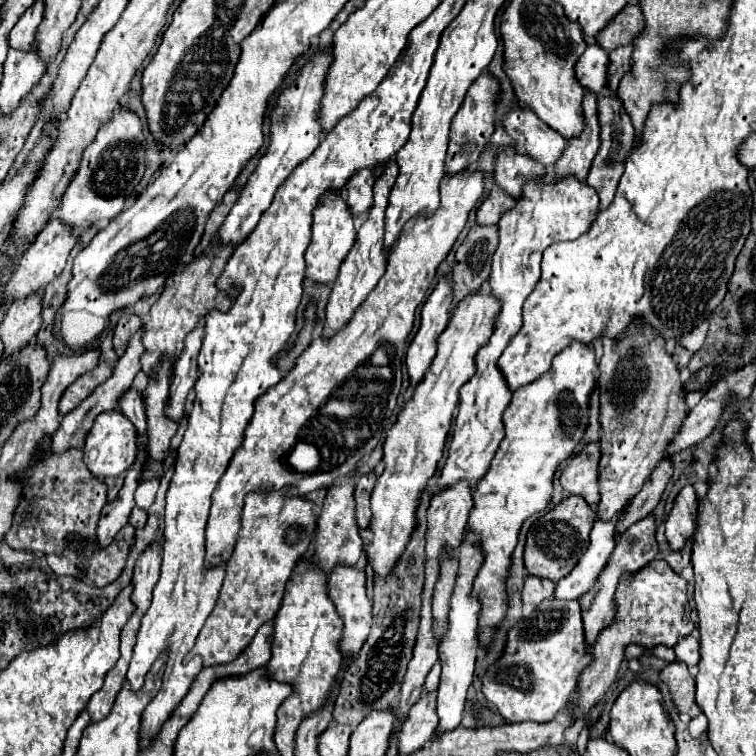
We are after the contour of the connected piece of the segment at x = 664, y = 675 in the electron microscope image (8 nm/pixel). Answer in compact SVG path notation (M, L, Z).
M680 661L668 663L660 671L660 679L668 685L672 699L682 713L686 713L690 717L696 717L700 713L700 707L694 701L694 679L684 663L680 663Z

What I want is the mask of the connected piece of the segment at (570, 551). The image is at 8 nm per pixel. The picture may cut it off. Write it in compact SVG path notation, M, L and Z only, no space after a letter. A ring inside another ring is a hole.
M570 495L532 523L526 537L526 549L524 549L524 565L526 565L526 571L530 573L522 589L524 603L540 605L544 599L548 599L554 593L552 581L560 581L562 577L570 573L570 569L574 569L574 565L578 563L578 559L590 545L588 533L592 529L594 515L596 515L594 509L582 497Z

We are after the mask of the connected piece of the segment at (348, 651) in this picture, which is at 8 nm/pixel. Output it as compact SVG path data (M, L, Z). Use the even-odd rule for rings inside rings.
M336 565L334 571L330 573L328 585L330 585L330 597L336 605L336 611L344 619L340 653L342 653L342 657L354 657L356 659L358 653L360 653L360 647L366 641L366 637L370 633L370 627L372 627L372 599L368 595L368 587L366 587L366 573L356 569L356 567Z

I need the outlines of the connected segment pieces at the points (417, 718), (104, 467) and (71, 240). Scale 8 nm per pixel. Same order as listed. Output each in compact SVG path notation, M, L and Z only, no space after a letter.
M436 691L422 693L420 699L410 709L408 721L398 733L400 755L410 755L416 749L424 747L436 733L438 715L436 715Z
M106 411L98 415L94 427L90 429L90 435L86 437L86 447L84 447L84 463L96 477L108 477L108 475L120 475L124 473L138 455L138 431L122 415L122 411Z
M52 217L50 225L46 225L46 229L42 229L42 233L34 239L34 245L30 245L30 249L26 249L26 253L22 255L22 261L18 261L10 279L6 281L4 291L2 291L6 305L10 305L16 299L24 299L34 293L40 293L52 279L56 279L62 273L68 253L76 245L76 241L78 241L78 237L72 233L72 229L68 225L62 225L62 221L58 221L56 217Z

